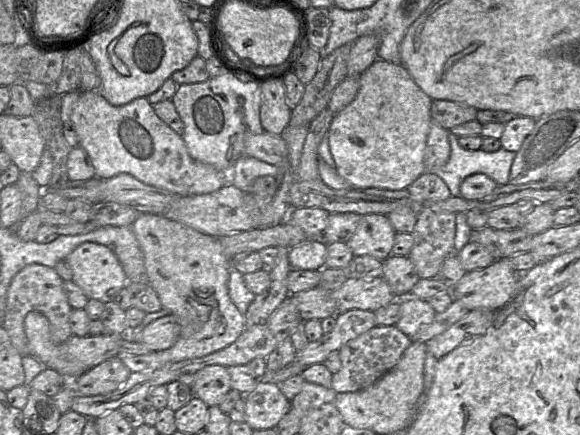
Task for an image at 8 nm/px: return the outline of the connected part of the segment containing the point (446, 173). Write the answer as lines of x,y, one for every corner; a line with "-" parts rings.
449,132
451,148
449,160
444,166
431,172
446,183
453,197
461,196
461,183
467,176
475,173
486,174
498,185
505,185
509,182
515,152
505,150
503,147
494,152
481,149
466,150
459,145
458,138

